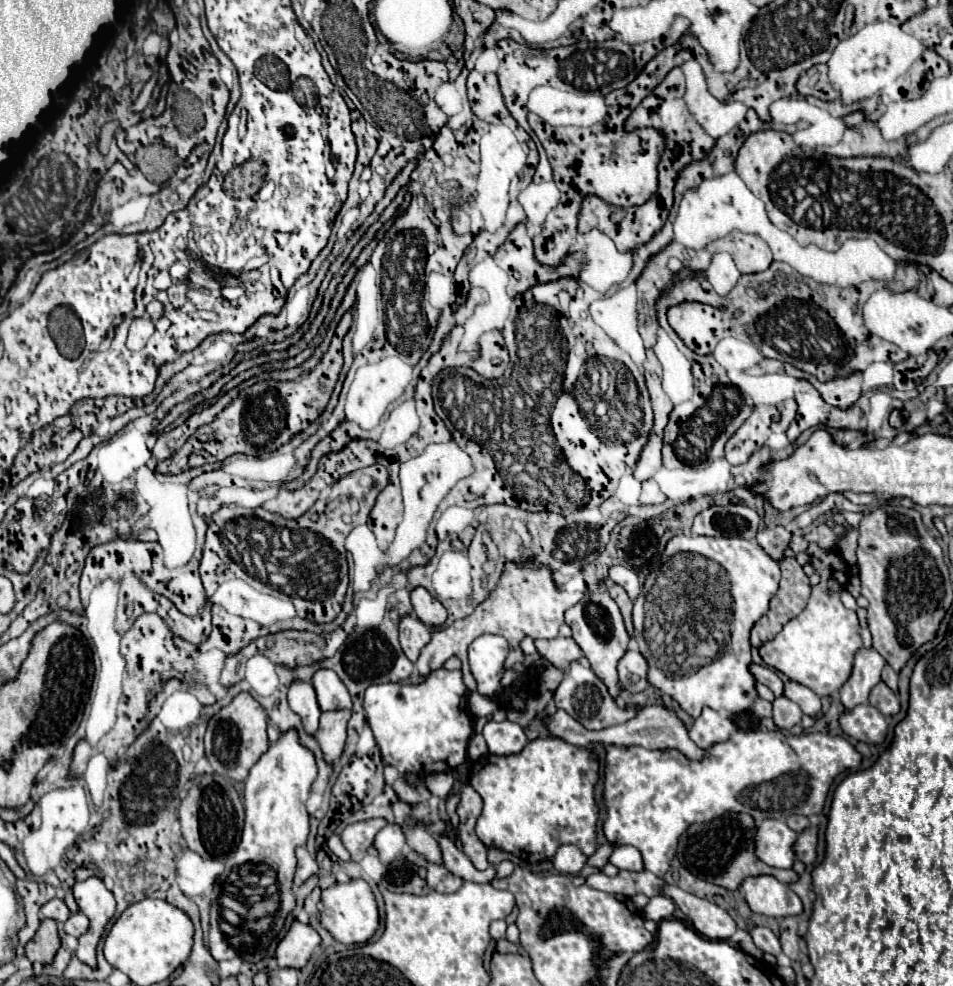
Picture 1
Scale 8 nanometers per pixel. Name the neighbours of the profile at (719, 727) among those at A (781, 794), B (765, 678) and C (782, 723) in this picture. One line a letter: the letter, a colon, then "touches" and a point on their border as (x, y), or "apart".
A: touches (721, 741)
B: apart
C: apart

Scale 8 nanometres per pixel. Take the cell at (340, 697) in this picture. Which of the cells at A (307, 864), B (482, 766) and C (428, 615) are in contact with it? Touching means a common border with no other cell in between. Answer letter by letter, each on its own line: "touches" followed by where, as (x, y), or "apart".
A: apart
B: apart
C: apart

